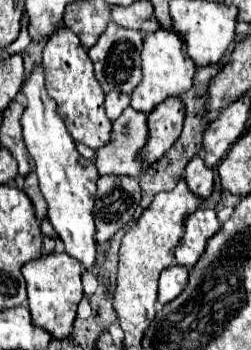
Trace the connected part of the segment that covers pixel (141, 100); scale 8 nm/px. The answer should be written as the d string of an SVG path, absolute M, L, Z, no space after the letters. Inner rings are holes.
M158 30L148 34L142 50L142 82L132 92L132 108L144 114L150 114L160 102L170 96L180 96L192 88L196 66L184 52L184 42L174 30Z

